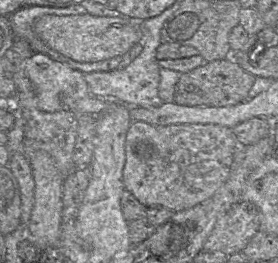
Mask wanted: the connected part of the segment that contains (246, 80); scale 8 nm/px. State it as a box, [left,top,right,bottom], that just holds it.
[173,59,256,107]

